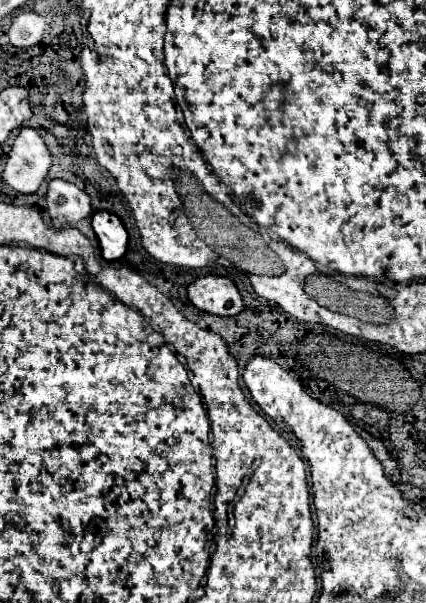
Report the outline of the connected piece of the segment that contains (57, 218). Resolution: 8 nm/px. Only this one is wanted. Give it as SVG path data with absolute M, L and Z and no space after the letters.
M52 180L46 192L46 210L50 212L54 228L68 228L92 214L90 196L66 180Z

